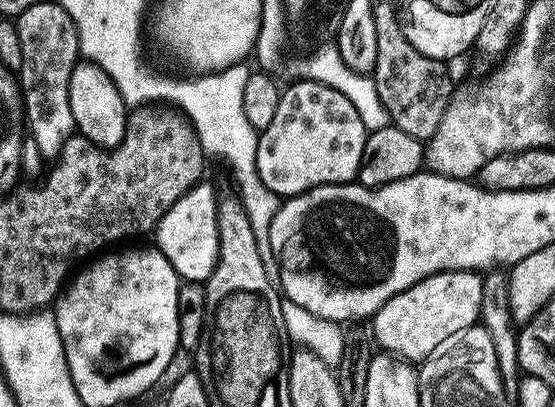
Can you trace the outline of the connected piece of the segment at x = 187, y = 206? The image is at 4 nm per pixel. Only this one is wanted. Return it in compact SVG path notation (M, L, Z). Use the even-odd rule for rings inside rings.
M200 182L188 190L171 206L157 226L155 239L161 255L175 268L177 277L187 282L205 283L217 267L218 236L217 211L219 202L211 185Z

